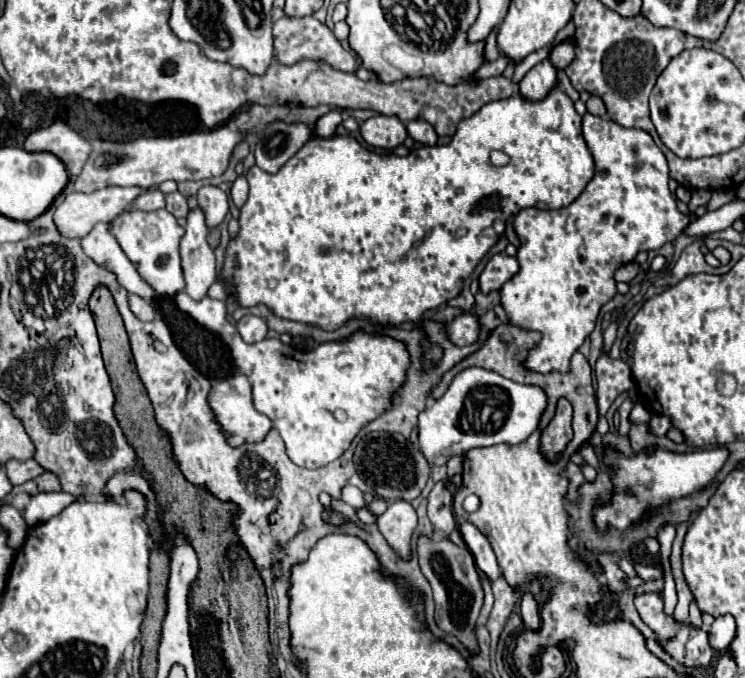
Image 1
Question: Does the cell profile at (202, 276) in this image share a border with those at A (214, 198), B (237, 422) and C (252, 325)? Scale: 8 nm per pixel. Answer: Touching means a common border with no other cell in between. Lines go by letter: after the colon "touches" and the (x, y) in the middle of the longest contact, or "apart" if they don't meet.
A: touches (204, 216)
B: apart
C: apart

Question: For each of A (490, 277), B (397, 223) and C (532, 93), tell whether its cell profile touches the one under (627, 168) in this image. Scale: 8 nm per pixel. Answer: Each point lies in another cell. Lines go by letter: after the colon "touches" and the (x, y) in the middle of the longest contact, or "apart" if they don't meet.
A: touches (513, 275)
B: touches (581, 191)
C: apart

